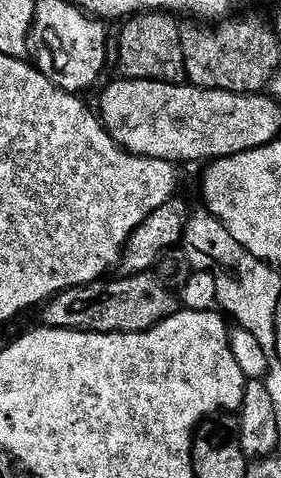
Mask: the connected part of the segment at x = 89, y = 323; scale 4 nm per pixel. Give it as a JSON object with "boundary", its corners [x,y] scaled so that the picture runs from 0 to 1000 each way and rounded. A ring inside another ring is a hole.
{"boundary":[[[544,571],[416,579],[317,590],[306,598],[263,598],[253,607],[192,617],[146,642],[146,680],[231,690],[310,690],[317,699],[495,699],[633,655],[637,617]]]}

